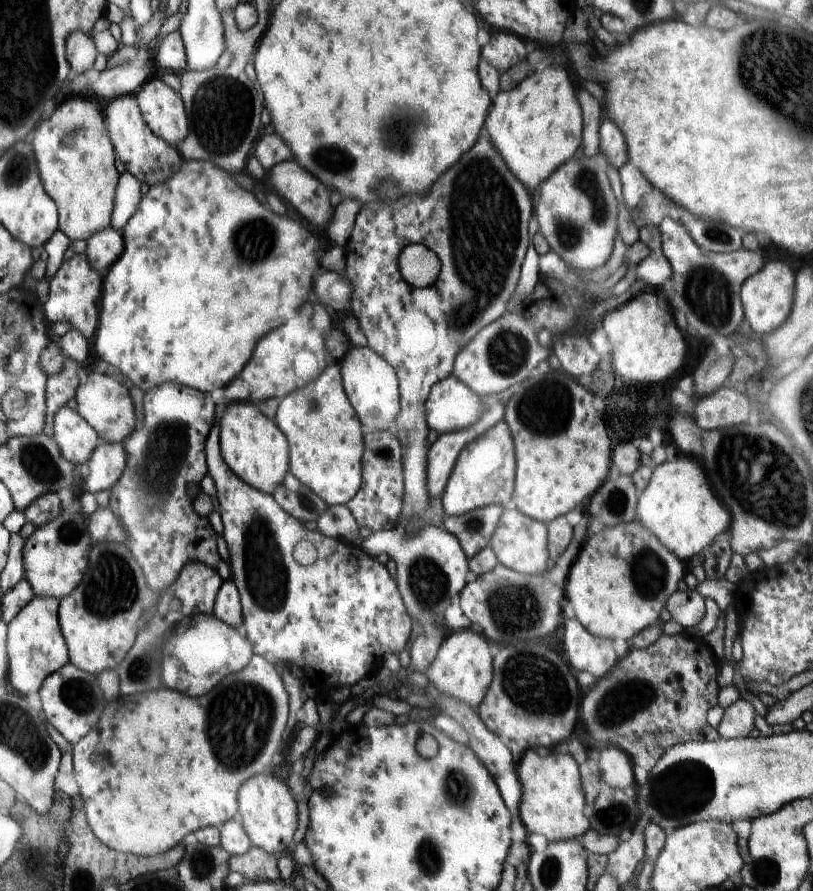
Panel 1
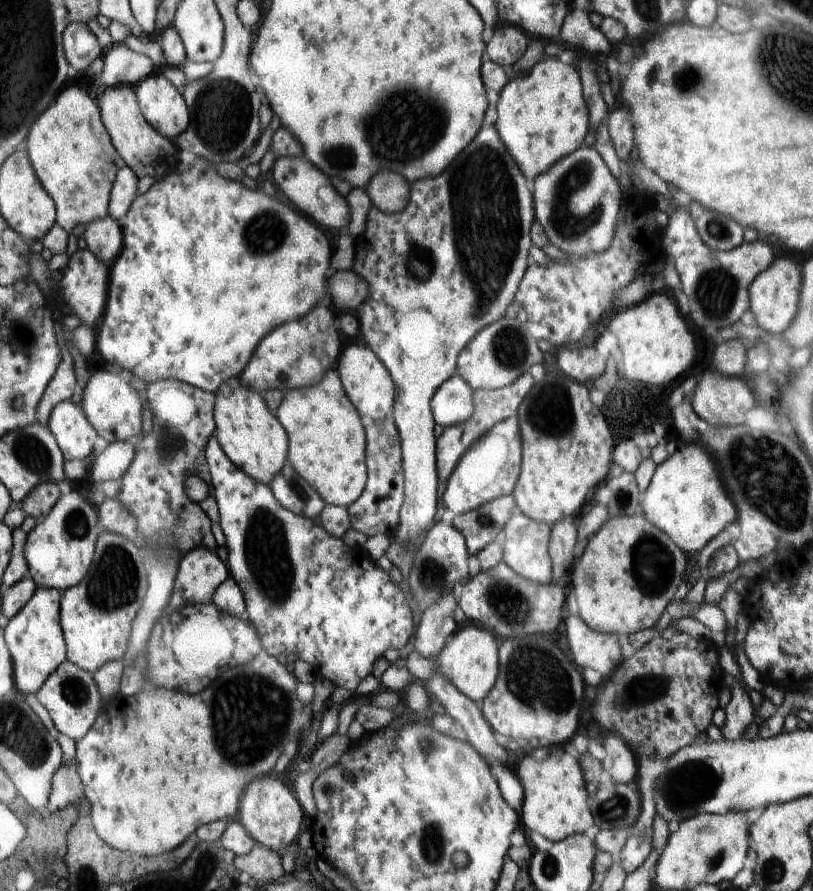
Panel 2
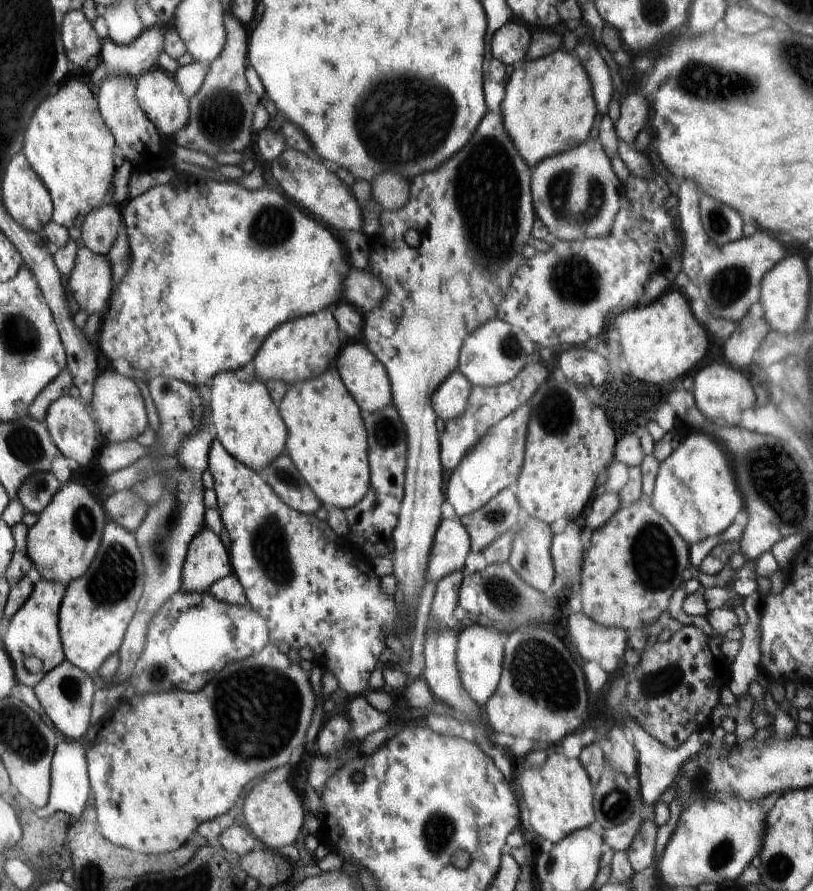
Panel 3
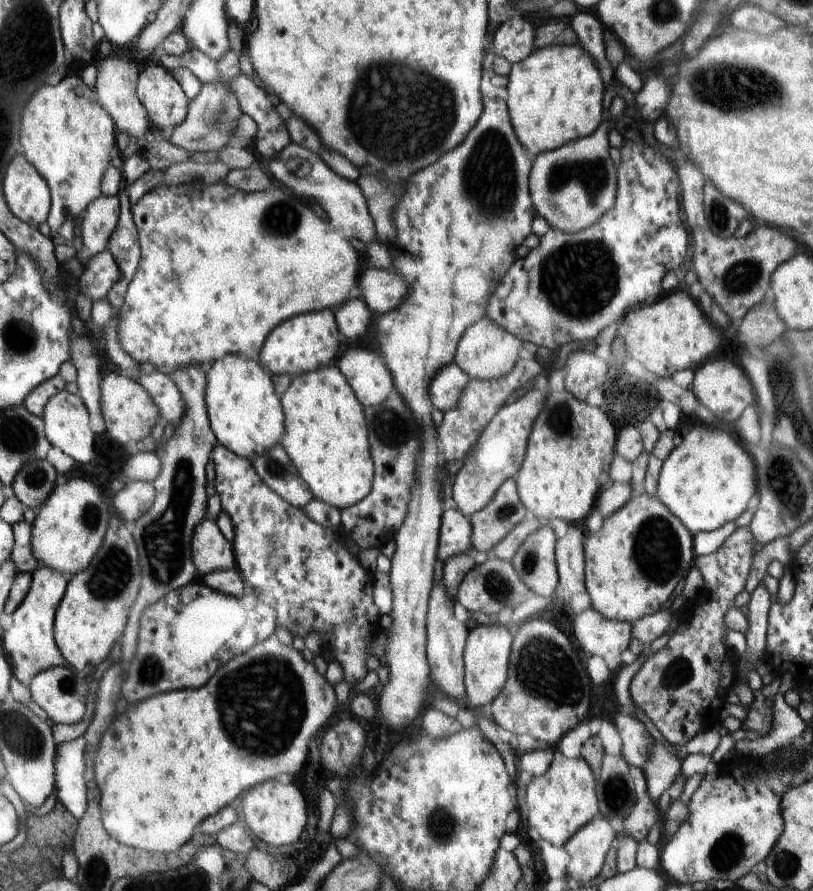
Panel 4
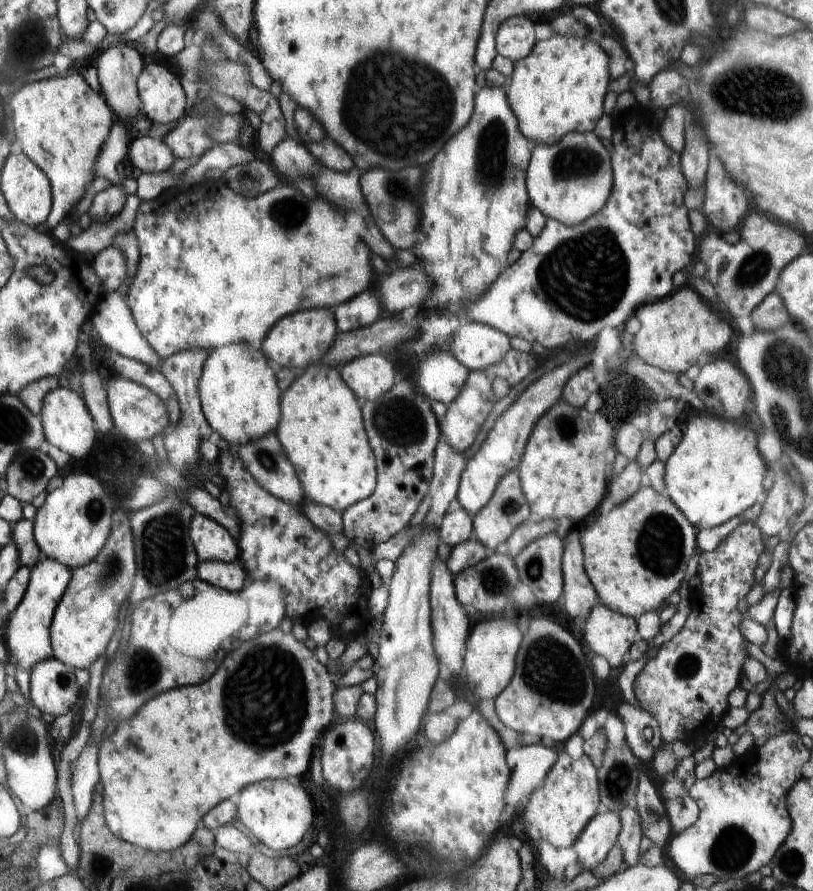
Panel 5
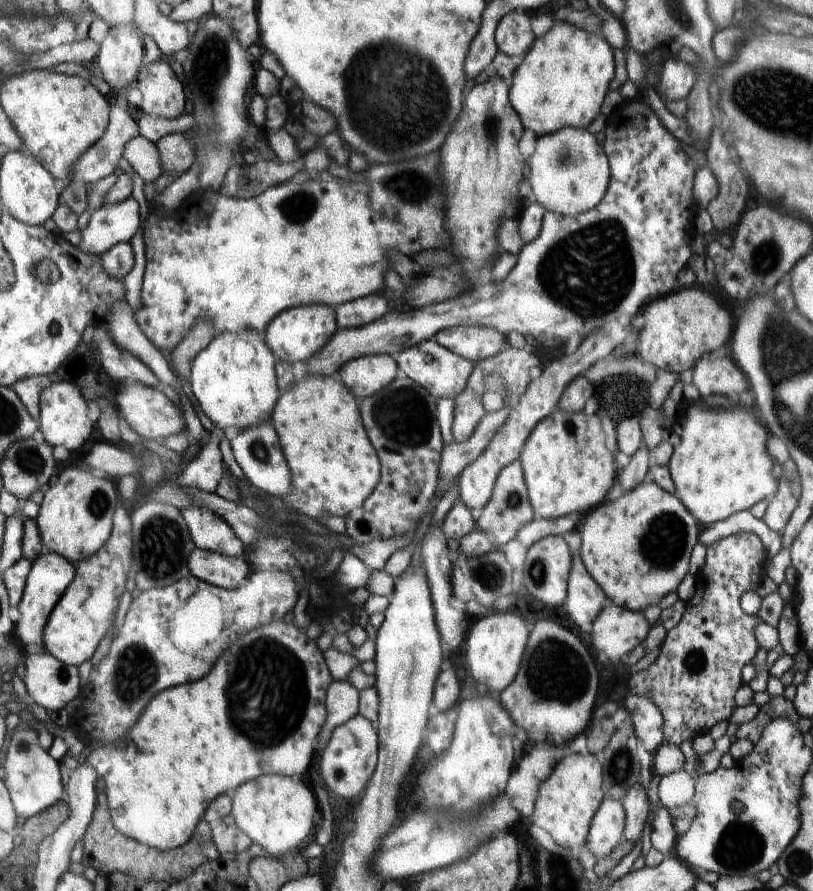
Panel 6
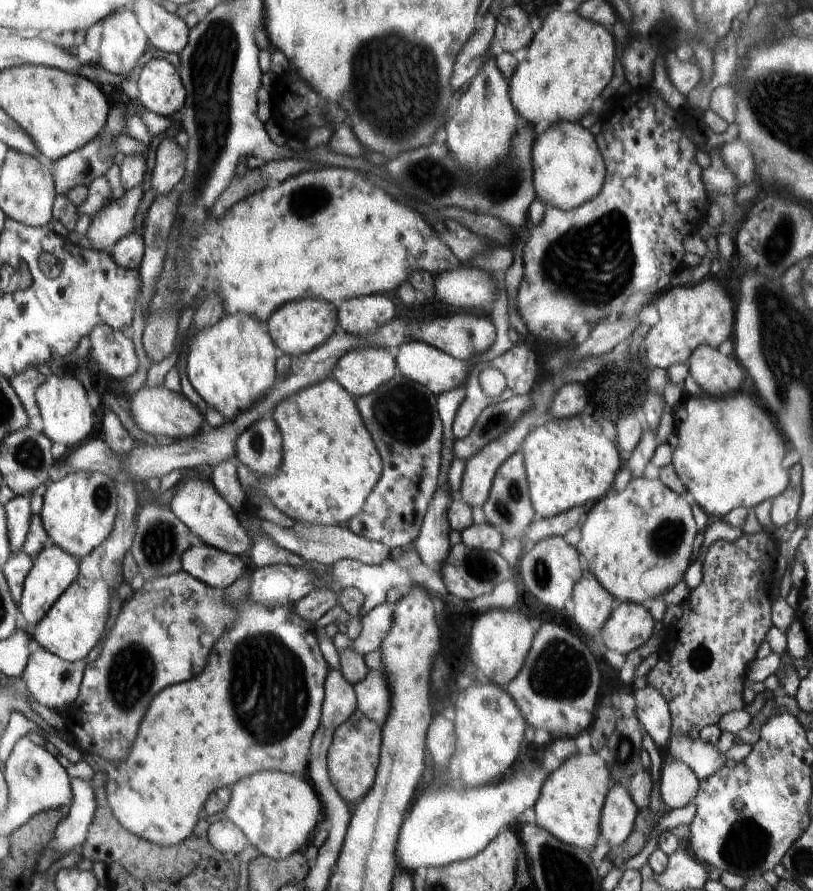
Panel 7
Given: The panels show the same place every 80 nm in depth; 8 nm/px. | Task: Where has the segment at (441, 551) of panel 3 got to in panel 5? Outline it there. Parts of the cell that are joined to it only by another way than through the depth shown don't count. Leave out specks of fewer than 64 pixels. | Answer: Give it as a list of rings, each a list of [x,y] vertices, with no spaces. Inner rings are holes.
[[[454,499],[438,525],[438,533],[440,542],[445,542],[452,548],[466,543],[474,536],[473,517]]]

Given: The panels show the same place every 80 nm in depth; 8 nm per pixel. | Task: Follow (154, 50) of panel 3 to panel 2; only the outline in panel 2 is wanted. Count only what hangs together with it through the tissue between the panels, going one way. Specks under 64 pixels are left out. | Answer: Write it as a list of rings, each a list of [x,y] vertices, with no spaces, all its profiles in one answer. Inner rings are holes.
[[[114,44],[106,54],[102,54],[102,60],[104,71],[100,80],[106,88],[114,88],[122,84],[137,86],[153,71],[153,65],[148,56],[130,50],[125,44]]]

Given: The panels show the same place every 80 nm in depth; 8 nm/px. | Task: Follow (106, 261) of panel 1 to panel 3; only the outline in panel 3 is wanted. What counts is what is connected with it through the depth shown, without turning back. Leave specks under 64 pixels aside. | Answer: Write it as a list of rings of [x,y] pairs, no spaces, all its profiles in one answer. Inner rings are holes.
[[[109,203],[88,213],[82,220],[81,238],[92,252],[107,256],[117,241],[122,224],[121,210]]]

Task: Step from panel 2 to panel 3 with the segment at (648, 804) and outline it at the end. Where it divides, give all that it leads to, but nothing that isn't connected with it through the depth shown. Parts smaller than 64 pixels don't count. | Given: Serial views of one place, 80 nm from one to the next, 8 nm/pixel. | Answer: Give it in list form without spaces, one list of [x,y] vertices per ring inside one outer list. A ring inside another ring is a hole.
[[[641,820],[638,832],[631,840],[630,846],[625,850],[630,866],[635,873],[648,868],[654,862],[657,830],[658,827],[653,820]]]

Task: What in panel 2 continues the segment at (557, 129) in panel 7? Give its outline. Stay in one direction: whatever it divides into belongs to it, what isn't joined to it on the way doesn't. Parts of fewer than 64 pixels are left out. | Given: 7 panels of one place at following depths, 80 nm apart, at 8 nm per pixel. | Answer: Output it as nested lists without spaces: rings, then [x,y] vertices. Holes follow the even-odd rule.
[[[584,146],[574,154],[562,158],[556,166],[544,170],[544,174],[538,174],[536,179],[531,181],[535,221],[542,225],[550,243],[570,256],[580,254],[584,258],[586,252],[608,250],[614,238],[623,192],[622,187],[602,160],[592,146],[590,148]]]

